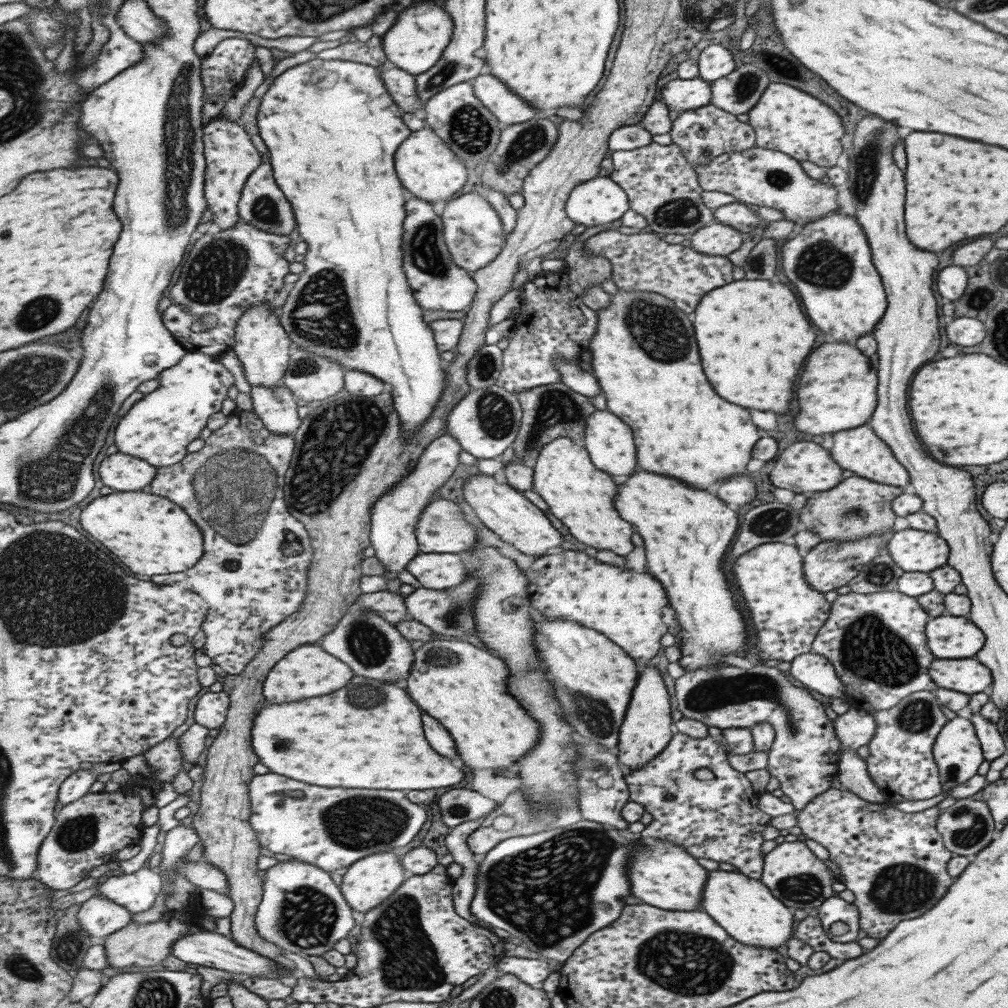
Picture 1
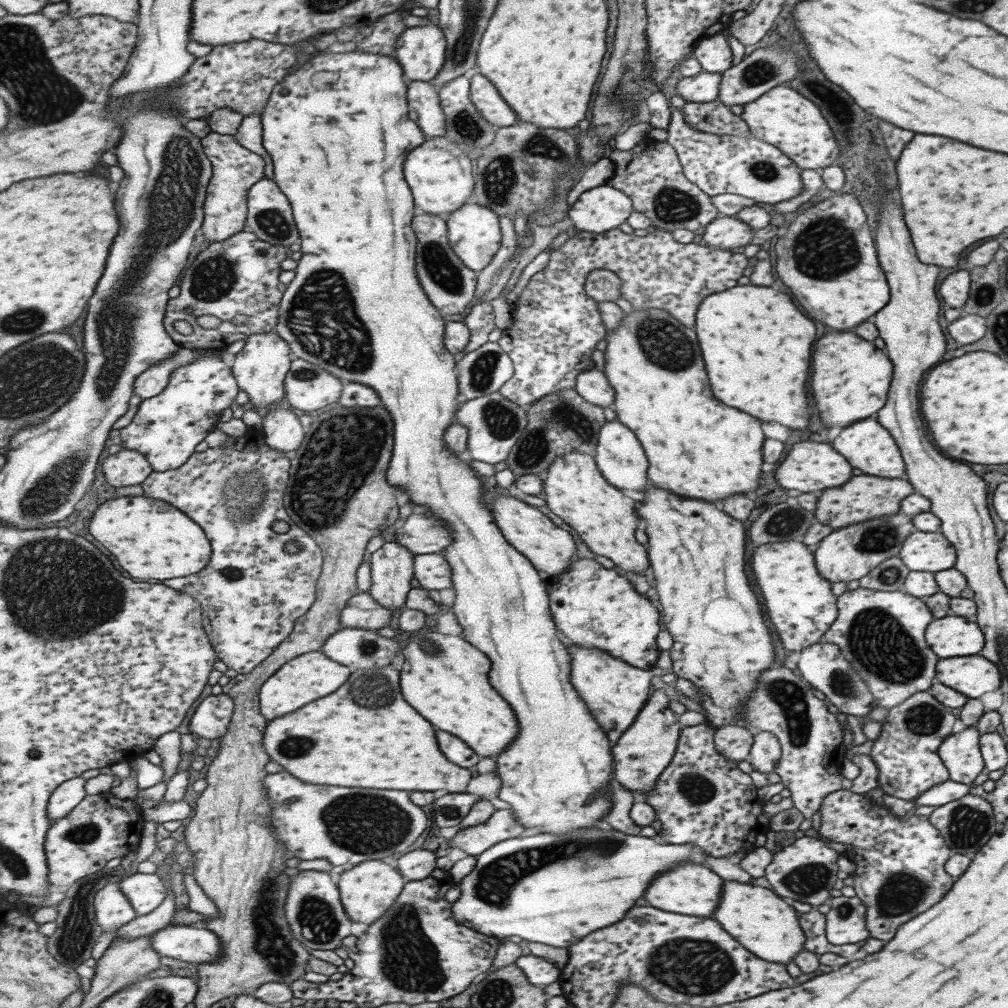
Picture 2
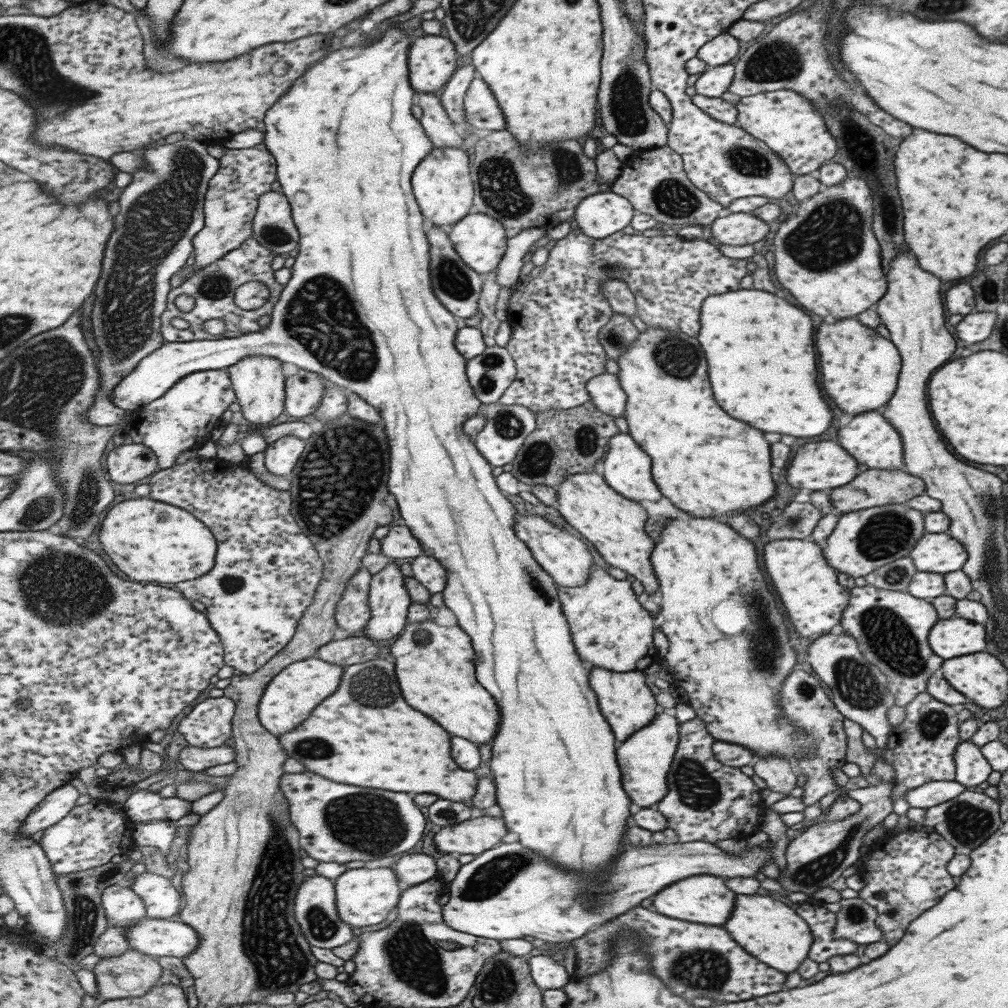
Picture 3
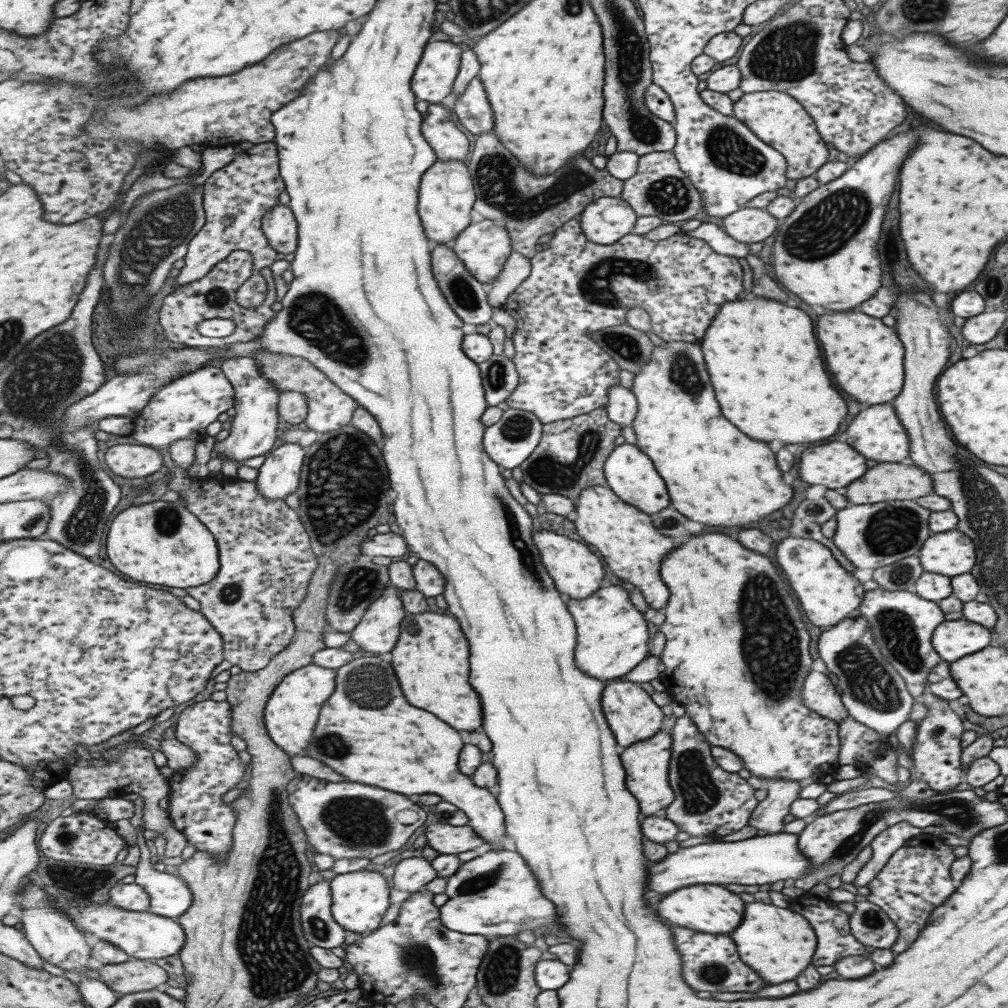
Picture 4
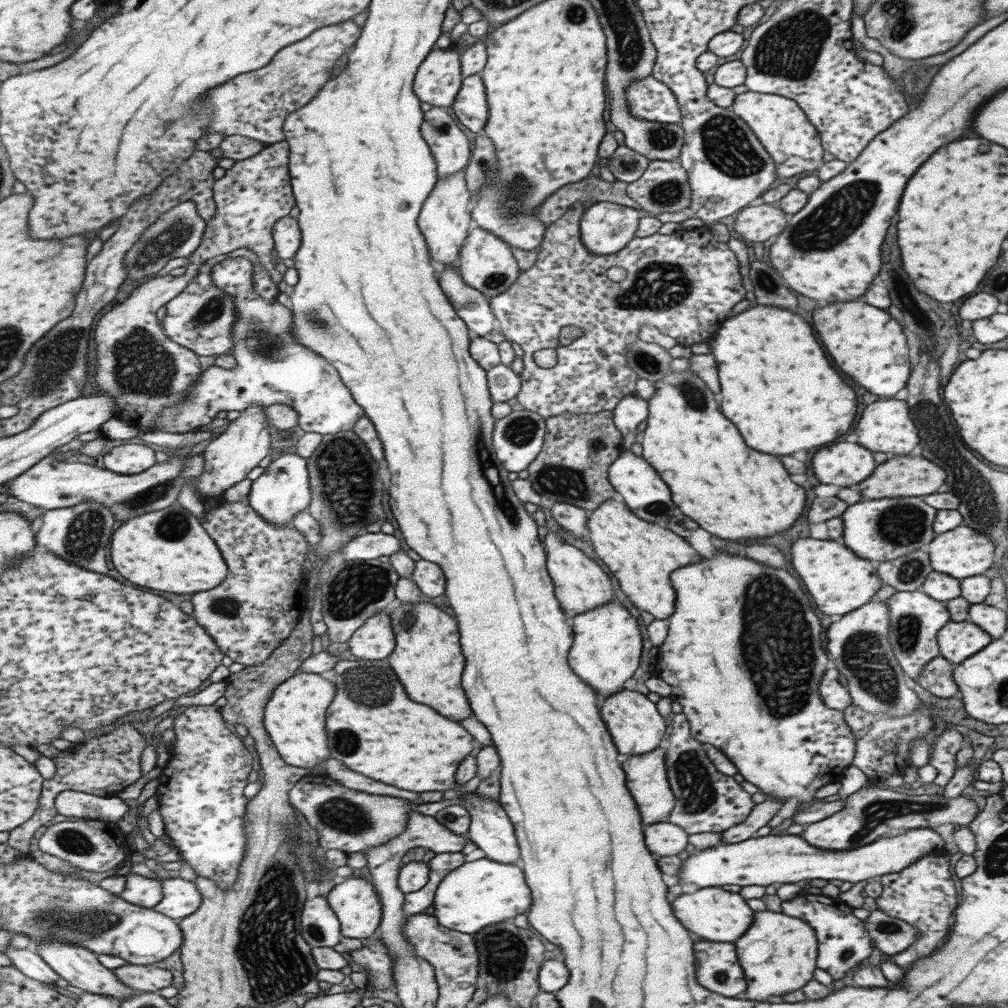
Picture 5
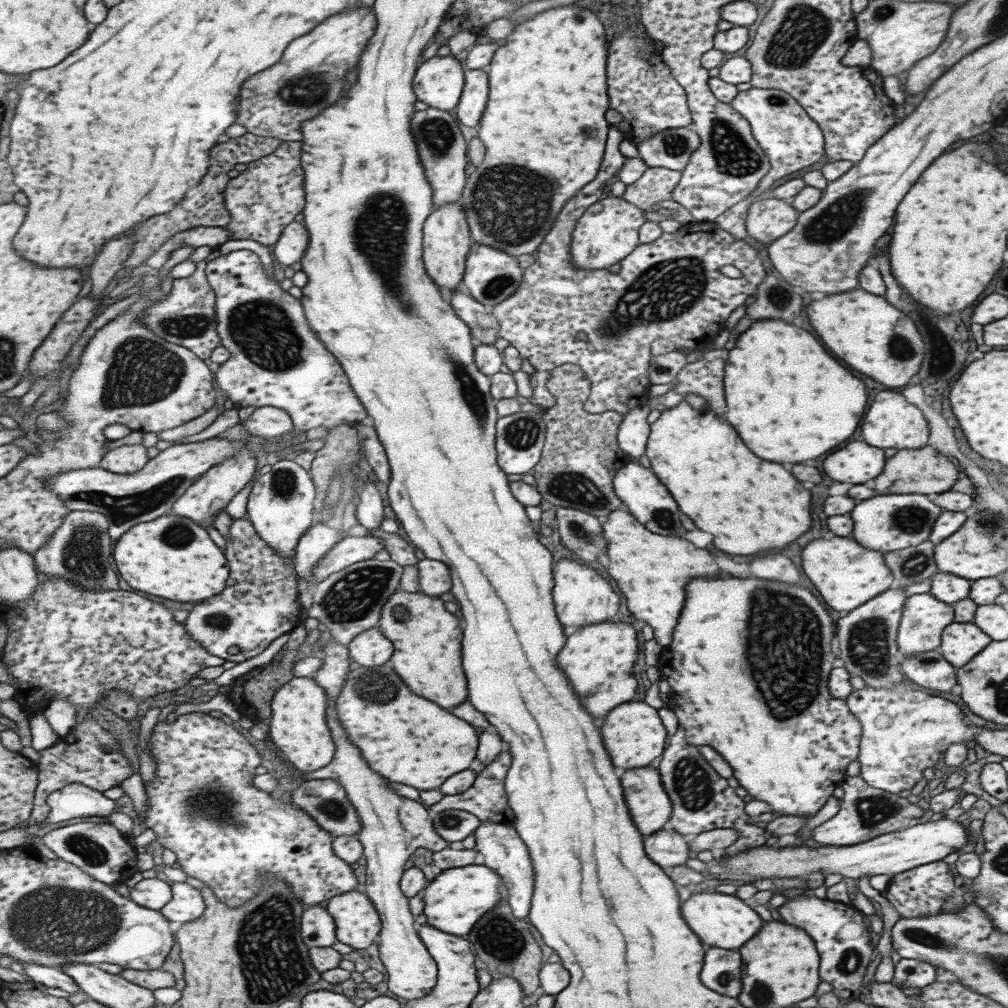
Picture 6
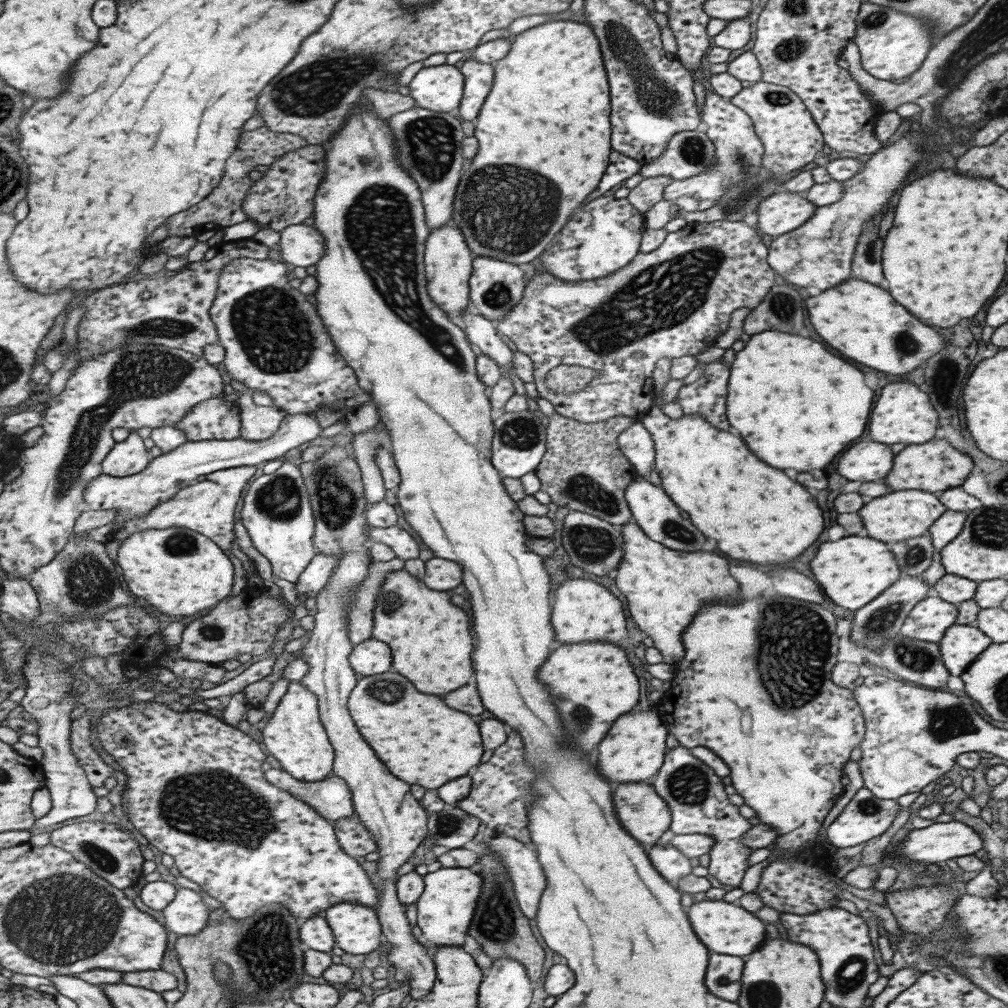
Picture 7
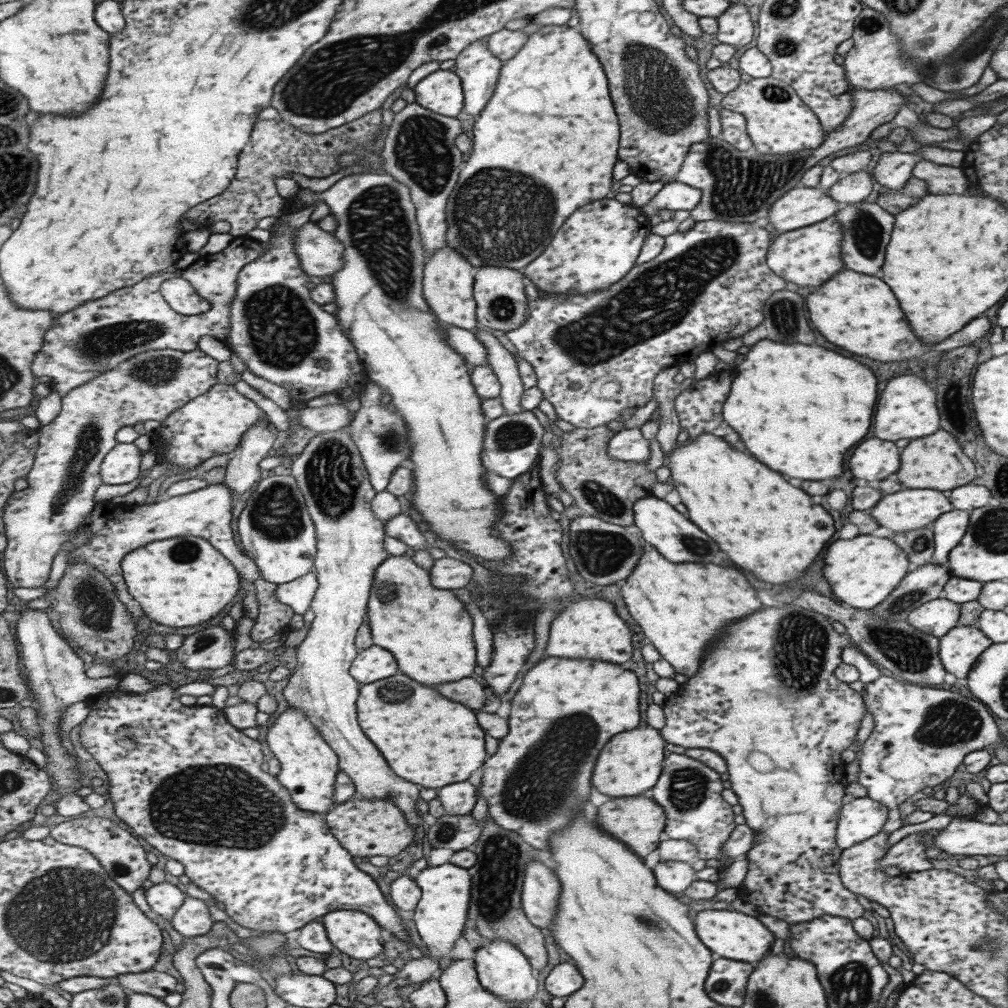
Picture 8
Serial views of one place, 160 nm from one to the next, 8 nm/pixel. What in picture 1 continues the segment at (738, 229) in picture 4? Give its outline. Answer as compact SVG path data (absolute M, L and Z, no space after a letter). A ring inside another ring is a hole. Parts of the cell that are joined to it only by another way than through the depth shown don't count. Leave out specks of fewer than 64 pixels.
M710 223L699 228L689 238L693 251L707 256L725 256L737 250L742 244L740 233L721 223Z

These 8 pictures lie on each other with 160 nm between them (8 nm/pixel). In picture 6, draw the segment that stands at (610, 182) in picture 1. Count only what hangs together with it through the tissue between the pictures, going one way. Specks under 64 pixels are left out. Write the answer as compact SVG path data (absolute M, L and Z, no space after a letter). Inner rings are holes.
M606 197L595 201L581 216L571 242L574 265L581 270L605 270L618 263L637 247L637 228L643 225L643 214L637 206L621 197Z

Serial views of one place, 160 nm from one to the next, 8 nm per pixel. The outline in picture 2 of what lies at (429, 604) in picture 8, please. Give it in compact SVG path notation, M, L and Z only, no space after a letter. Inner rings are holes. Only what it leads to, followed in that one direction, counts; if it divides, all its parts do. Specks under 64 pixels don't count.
M425 626L410 635L402 653L405 660L400 673L401 688L405 690L405 698L409 698L409 702L413 702L413 706L417 706L417 710L421 710L421 714L425 714L429 722L433 722L441 730L461 736L480 758L499 758L501 753L505 753L512 746L521 733L521 726L515 710L490 681L493 661L485 651L477 648L465 637L441 634Z

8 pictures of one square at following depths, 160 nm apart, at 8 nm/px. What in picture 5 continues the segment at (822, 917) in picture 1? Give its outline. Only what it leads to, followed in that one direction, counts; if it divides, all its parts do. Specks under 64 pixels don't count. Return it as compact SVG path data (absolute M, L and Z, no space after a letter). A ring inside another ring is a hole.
M879 909L869 911L863 923L866 934L873 939L873 947L889 957L905 950L921 935L910 924Z

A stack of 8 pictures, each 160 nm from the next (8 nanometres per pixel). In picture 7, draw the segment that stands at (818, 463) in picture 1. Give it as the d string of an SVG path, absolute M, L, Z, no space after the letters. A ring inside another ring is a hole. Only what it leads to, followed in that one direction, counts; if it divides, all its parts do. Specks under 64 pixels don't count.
M857 442L837 460L837 474L847 480L871 482L883 478L891 468L889 446L877 442Z

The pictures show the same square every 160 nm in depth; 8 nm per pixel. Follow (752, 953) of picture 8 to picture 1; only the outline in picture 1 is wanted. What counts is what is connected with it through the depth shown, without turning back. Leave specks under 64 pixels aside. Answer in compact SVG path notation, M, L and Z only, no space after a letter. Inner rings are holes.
M638 837L638 845L633 846L630 859L626 862L633 896L663 910L695 910L708 875L695 860L684 848L668 840Z

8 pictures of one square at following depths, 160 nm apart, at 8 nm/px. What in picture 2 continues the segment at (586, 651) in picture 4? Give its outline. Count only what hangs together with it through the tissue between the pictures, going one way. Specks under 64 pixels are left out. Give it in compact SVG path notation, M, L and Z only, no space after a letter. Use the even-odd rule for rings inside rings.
M580 558L570 562L568 571L561 576L545 576L550 596L550 607L561 635L580 647L599 649L641 670L653 668L660 651L655 646L655 636L662 630L659 612L655 606L638 593L635 587L614 569L599 565L594 559Z

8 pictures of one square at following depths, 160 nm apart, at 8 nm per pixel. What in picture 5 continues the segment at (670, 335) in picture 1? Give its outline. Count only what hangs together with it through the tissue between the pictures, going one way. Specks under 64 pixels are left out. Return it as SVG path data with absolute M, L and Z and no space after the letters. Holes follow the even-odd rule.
M672 358L668 368L670 371L662 379L652 382L655 392L646 400L650 408L645 429L639 434L641 457L652 465L668 490L671 490L670 500L673 500L673 504L717 538L751 540L789 528L803 510L803 488L789 480L775 456L761 454L743 444L735 426L725 420L717 406L718 398L688 368L688 358Z

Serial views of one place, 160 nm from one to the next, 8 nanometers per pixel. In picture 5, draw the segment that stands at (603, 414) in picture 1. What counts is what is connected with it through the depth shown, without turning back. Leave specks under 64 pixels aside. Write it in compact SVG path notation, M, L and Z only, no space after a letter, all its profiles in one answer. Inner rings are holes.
M625 448L608 466L608 481L637 518L663 526L666 520L675 514L668 486L659 478L656 470L643 457L636 456Z

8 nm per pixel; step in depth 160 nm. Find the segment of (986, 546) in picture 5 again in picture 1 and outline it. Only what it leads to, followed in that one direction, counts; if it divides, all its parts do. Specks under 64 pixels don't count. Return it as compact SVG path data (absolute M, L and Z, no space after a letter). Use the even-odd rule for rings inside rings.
M906 528L892 532L886 543L888 555L902 572L935 570L947 562L947 543L937 532Z

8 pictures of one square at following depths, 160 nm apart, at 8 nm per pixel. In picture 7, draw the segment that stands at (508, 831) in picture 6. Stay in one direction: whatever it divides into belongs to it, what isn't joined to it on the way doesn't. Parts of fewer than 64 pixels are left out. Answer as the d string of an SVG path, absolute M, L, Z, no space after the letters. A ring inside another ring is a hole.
M496 833L486 844L507 867L523 914L527 918L536 918L542 894L548 887L538 852L506 834Z

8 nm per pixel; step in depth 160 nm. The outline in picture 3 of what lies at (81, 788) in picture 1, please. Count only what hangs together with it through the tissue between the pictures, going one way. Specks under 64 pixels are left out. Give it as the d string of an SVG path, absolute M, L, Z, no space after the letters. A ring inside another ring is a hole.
M68 783L54 790L30 814L19 834L31 837L33 834L41 832L41 830L45 831L47 828L58 824L76 807L77 800L79 800L79 790L73 784Z

